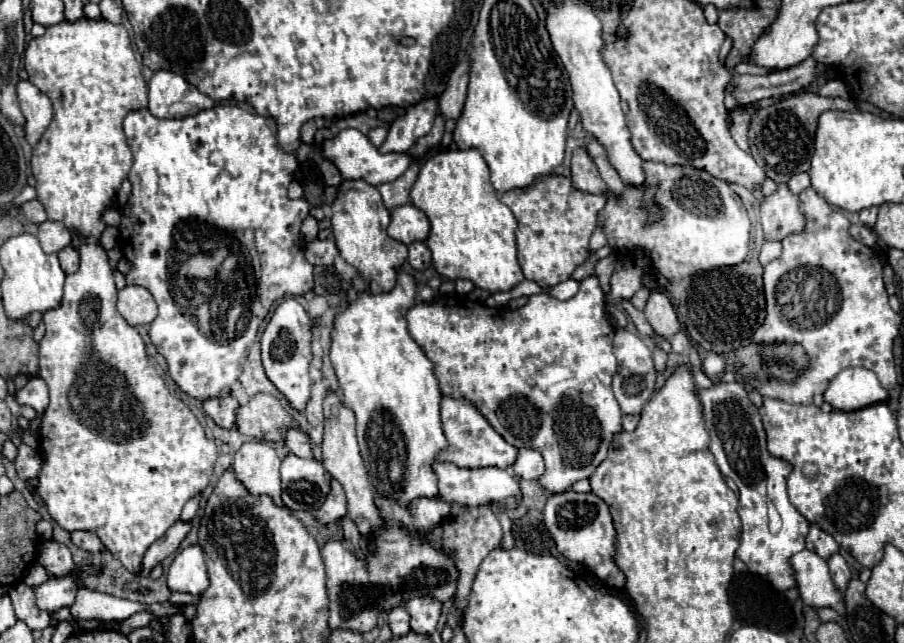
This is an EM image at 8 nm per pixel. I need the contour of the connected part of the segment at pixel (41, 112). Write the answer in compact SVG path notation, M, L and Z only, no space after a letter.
M20 80L16 92L18 92L20 110L24 114L24 136L28 144L34 146L54 118L52 102L44 92L40 92L28 80Z

